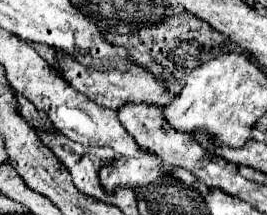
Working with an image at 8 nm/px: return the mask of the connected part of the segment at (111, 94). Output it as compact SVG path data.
M59 53L59 65L63 69L63 79L75 89L93 99L97 105L107 109L121 109L127 103L145 103L145 105L157 105L161 109L169 107L173 101L173 95L167 91L165 83L157 81L155 75L149 71L127 71L127 75L99 75L99 71L87 71L87 67L79 67L73 59L67 59L67 55Z

